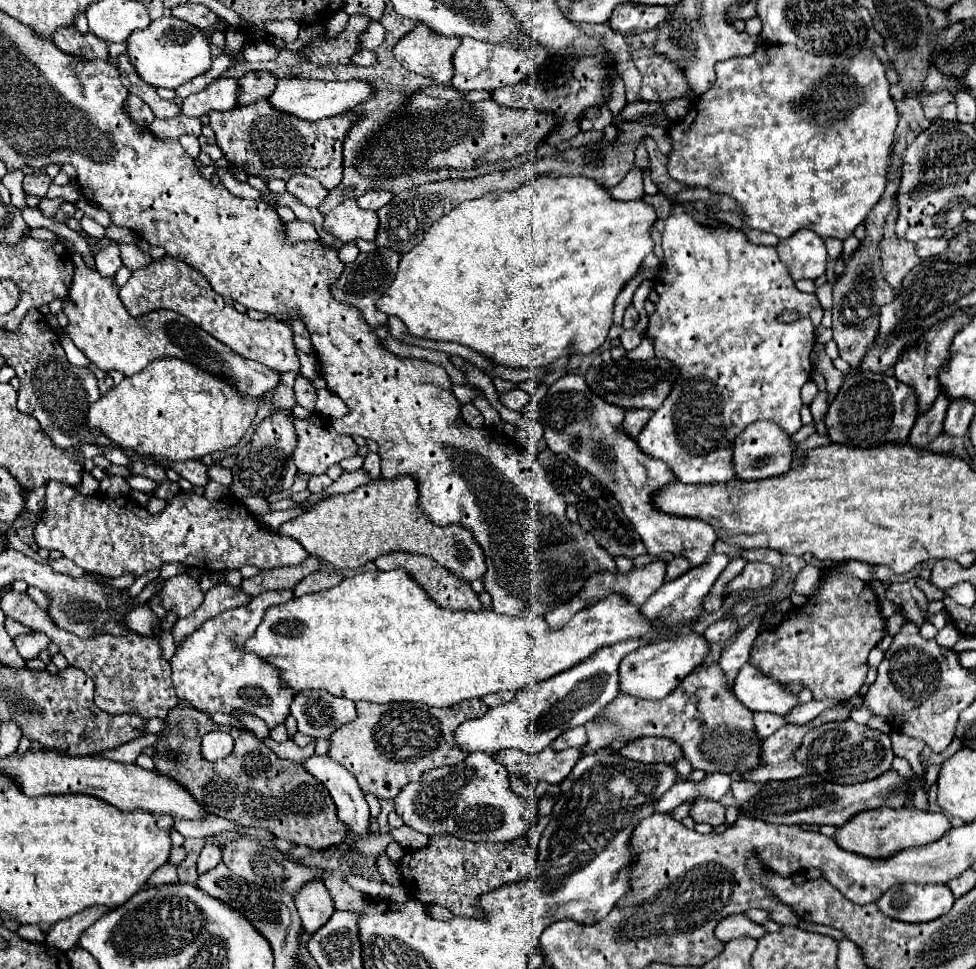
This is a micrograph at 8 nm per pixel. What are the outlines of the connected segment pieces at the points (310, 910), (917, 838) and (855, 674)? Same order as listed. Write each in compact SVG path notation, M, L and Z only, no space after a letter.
M310 879L302 885L298 895L294 897L298 915L302 919L302 927L308 933L318 931L334 913L334 901L320 879Z
M902 807L902 809L880 809L880 811L864 811L848 821L848 825L836 829L836 843L852 851L856 855L864 855L870 859L888 859L898 855L900 851L930 845L944 837L952 829L952 823L946 819L944 813L920 811L916 807Z
M832 567L832 569L828 571L828 575L822 579L822 585L816 589L816 593L808 599L808 603L806 603L804 607L790 609L790 613L786 615L786 619L784 619L776 629L772 629L772 631L760 631L760 633L758 633L758 637L756 637L756 641L754 641L754 647L752 647L752 651L750 651L750 663L752 663L756 669L760 669L764 675L768 675L770 679L776 679L778 683L784 683L784 685L804 685L806 689L812 691L814 701L830 699L830 701L838 701L838 703L840 703L840 701L846 701L846 699L850 699L852 695L856 695L856 693L860 691L860 687L864 685L866 673L868 673L868 653L882 641L882 637L884 637L882 629L884 629L884 619L882 619L882 615L880 615L880 611L878 611L878 599L876 599L876 595L874 595L874 591L870 589L870 585L864 583L864 581L860 581L860 579L854 579L854 577L838 577L836 571L834 571L834 567Z

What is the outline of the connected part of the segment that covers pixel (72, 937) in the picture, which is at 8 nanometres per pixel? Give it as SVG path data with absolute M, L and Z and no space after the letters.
M92 907L88 911L82 911L80 915L74 915L66 921L50 925L48 935L46 935L46 945L60 949L60 951L68 951L72 945L78 943L78 937L82 935L82 931L108 911L110 909L106 909L106 907Z

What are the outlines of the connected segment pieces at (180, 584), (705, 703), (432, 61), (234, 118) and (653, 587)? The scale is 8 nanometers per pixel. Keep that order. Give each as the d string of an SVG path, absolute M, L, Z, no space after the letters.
M184 573L184 575L176 575L172 579L166 579L166 583L160 591L160 597L162 597L162 605L168 611L174 611L178 617L188 617L200 607L204 593L202 593L198 581L194 577L190 577L188 573Z
M698 667L692 675L688 675L668 697L660 701L638 699L628 693L618 693L614 701L610 701L592 721L584 725L588 741L582 747L584 755L592 755L604 747L610 747L612 741L620 739L638 739L638 737L668 737L680 745L684 757L692 763L694 769L702 769L706 773L728 773L740 775L740 771L748 771L748 767L756 767L760 757L760 739L754 737L752 711L744 707L728 689L726 677L720 667Z
M418 23L414 31L398 41L398 45L394 47L394 57L398 63L414 73L436 83L450 85L454 75L452 55L458 45L458 37L436 35L436 31Z
M260 99L250 107L234 107L230 111L210 111L210 127L216 133L218 147L226 153L226 159L236 163L248 175L256 175L264 181L284 179L294 175L308 175L332 191L342 183L342 147L348 131L362 119L356 113L344 113L320 121L296 119L284 111L278 111Z
M656 559L656 561L652 561L652 563L644 565L644 567L636 567L636 569L628 571L628 573L596 571L596 573L592 573L592 575L588 577L588 581L584 583L584 587L582 587L568 603L564 603L564 605L560 605L558 609L554 609L552 613L544 615L544 619L546 619L546 623L550 625L550 629L560 629L560 627L564 627L580 609L590 607L592 603L596 603L596 601L608 597L610 593L628 595L628 599L630 599L632 603L642 605L642 603L646 603L646 599L648 599L654 591L658 591L658 589L662 587L662 583L664 583L664 573L666 573L666 561L664 561L664 559Z

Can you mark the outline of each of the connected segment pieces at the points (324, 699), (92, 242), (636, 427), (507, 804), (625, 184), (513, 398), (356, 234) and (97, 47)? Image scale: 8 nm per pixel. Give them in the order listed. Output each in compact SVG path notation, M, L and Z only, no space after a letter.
M322 689L300 691L290 705L290 713L298 721L298 731L314 739L326 739L344 723L356 719L354 701L334 697Z
M78 231L78 235L86 241L86 245L88 245L88 249L90 249L90 253L96 253L96 251L102 251L102 249L106 249L108 245L112 245L114 241L112 239L108 239L108 237L102 237L102 239L90 239L86 233L80 233Z
M628 409L626 419L624 419L624 429L628 431L628 435L638 437L640 431L646 427L646 423L650 421L654 411L650 409Z
M470 753L460 765L454 767L438 767L422 775L420 781L410 783L404 791L394 799L396 813L402 817L406 825L412 829L432 837L436 833L448 833L458 839L474 841L474 843L510 843L522 835L536 823L534 807L520 795L510 789L508 771L488 753Z
M634 167L614 189L610 189L610 193L612 197L620 201L642 199L644 197L644 171L640 167Z
M512 389L506 393L498 393L498 399L502 405L506 405L512 411L522 411L522 407L528 403L528 393L522 389Z
M346 199L324 219L324 229L336 235L340 241L366 239L374 241L378 233L378 215L374 211L360 209L356 199Z
M74 25L56 31L56 35L52 35L52 41L64 53L70 53L82 59L104 59L104 57L108 59L108 45L92 33L82 35Z

